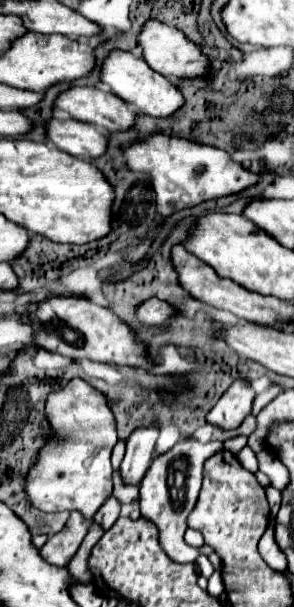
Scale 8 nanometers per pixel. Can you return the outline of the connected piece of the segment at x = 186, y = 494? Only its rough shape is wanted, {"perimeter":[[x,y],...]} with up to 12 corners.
{"perimeter":[[181,440],[141,482],[141,518],[177,564],[205,548],[183,536],[203,464],[221,442]]}

